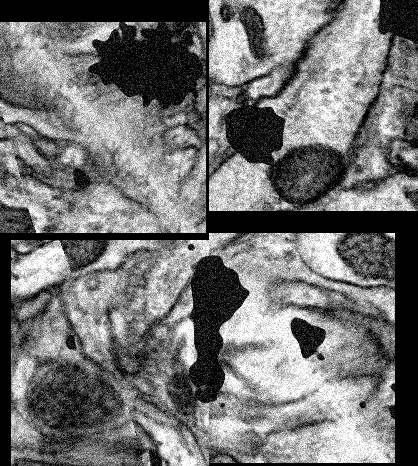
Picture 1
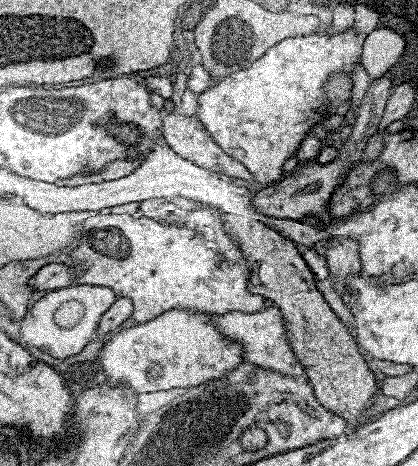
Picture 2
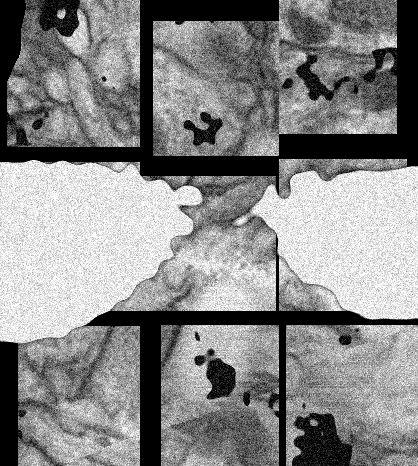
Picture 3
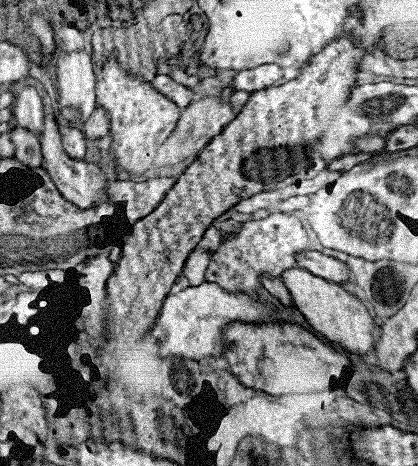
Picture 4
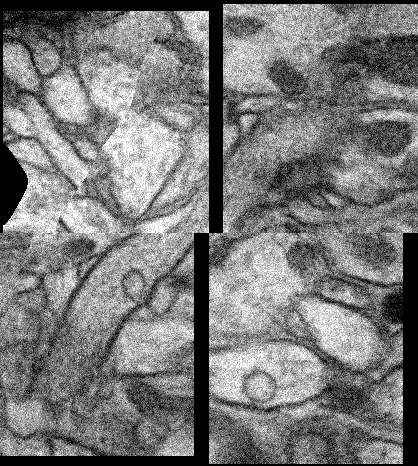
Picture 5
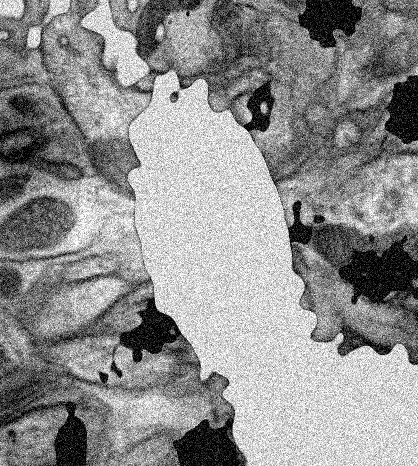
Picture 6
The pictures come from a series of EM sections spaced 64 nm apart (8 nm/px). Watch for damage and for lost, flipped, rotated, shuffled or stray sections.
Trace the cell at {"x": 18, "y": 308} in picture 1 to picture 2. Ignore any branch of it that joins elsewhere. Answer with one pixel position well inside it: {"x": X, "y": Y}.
{"x": 401, "y": 387}

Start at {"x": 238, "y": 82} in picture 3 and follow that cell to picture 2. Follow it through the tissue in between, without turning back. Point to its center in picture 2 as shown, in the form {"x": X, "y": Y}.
{"x": 199, "y": 81}

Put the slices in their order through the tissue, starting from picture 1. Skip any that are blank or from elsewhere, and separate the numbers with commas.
1, 6, 4, 5, 3, 2

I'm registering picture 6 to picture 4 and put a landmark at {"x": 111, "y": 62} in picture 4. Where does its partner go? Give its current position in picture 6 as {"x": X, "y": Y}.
{"x": 312, "y": 61}

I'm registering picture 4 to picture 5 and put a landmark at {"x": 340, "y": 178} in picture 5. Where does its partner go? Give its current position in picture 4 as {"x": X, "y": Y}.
{"x": 321, "y": 150}

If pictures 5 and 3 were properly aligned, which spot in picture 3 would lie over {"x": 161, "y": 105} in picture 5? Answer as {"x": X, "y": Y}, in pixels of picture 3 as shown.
{"x": 220, "y": 79}

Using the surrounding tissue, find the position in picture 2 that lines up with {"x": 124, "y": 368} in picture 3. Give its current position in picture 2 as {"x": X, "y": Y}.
{"x": 335, "y": 364}

